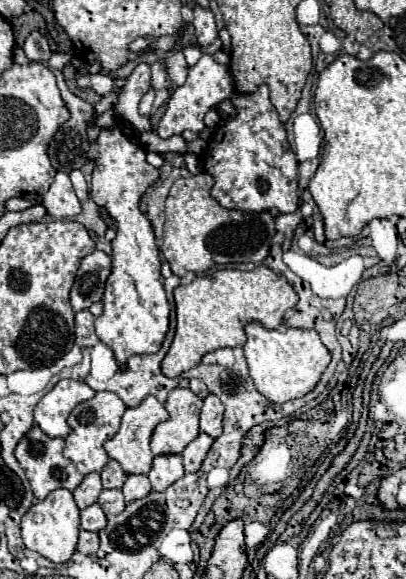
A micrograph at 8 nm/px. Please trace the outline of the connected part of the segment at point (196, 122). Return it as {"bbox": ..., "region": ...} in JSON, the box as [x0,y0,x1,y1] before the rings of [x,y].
{"bbox":[157,52,235,138],"region":[[[205,52],[201,56],[201,60],[189,68],[189,76],[187,82],[183,86],[179,86],[169,100],[169,106],[157,126],[157,134],[161,138],[171,138],[175,134],[181,134],[183,130],[191,130],[191,132],[203,132],[205,130],[205,114],[215,108],[217,104],[221,104],[223,100],[227,100],[231,96],[231,92],[235,90],[231,74],[229,74],[229,66],[217,64],[213,60],[213,54]]]}

